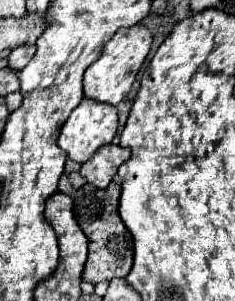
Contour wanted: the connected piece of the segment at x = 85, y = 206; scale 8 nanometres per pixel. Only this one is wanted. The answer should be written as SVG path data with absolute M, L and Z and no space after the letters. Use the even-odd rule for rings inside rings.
M112 182L108 188L100 190L90 184L84 184L74 194L74 216L88 238L88 260L82 272L82 280L90 284L98 284L112 278L122 278L132 268L132 236L122 224L118 216L118 198L120 198L120 184Z

